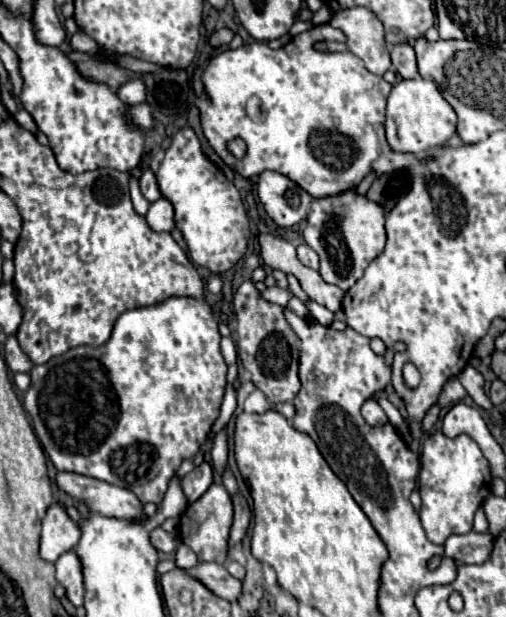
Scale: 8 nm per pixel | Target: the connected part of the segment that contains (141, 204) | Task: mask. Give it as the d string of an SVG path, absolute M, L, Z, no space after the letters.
M131 178L131 202L133 202L133 208L139 216L145 216L147 210L149 210L149 202L145 200L145 196L141 196L141 190L139 190L139 182L135 178Z

